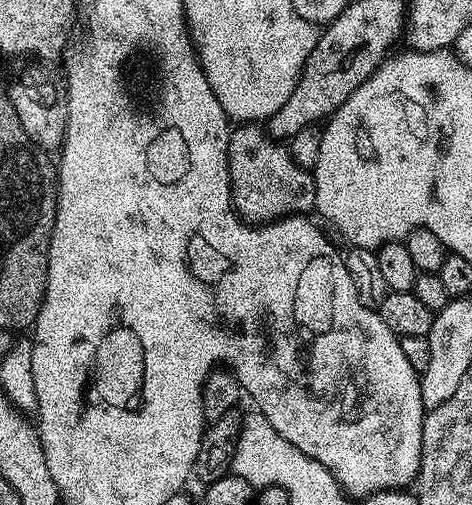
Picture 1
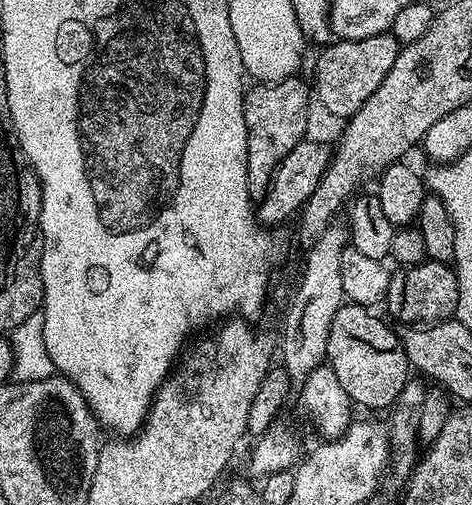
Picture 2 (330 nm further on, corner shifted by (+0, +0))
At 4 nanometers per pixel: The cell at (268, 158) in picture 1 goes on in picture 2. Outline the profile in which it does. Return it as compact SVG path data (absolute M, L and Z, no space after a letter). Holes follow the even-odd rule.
M280 78L275 82L256 82L244 93L244 117L246 118L246 182L248 193L253 201L259 202L268 193L270 182L286 154L294 150L308 132L308 100L310 104L310 88L296 78Z

